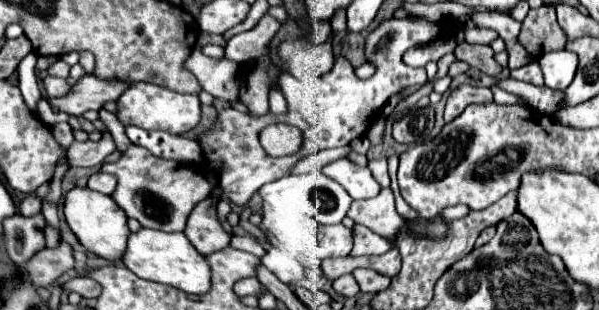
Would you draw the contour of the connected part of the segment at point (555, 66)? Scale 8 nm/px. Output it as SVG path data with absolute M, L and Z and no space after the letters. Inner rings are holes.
M568 49L544 53L540 57L540 67L544 73L544 83L550 89L566 89L568 83L572 83L572 77L578 67L578 55Z

